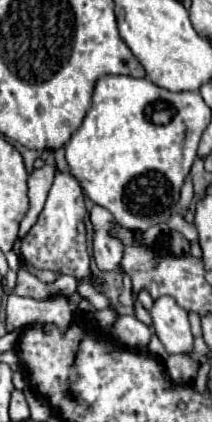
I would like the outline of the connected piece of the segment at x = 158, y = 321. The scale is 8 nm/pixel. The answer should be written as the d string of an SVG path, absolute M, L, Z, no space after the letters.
M159 298L151 308L153 330L169 354L193 354L193 334L187 312L173 298Z

